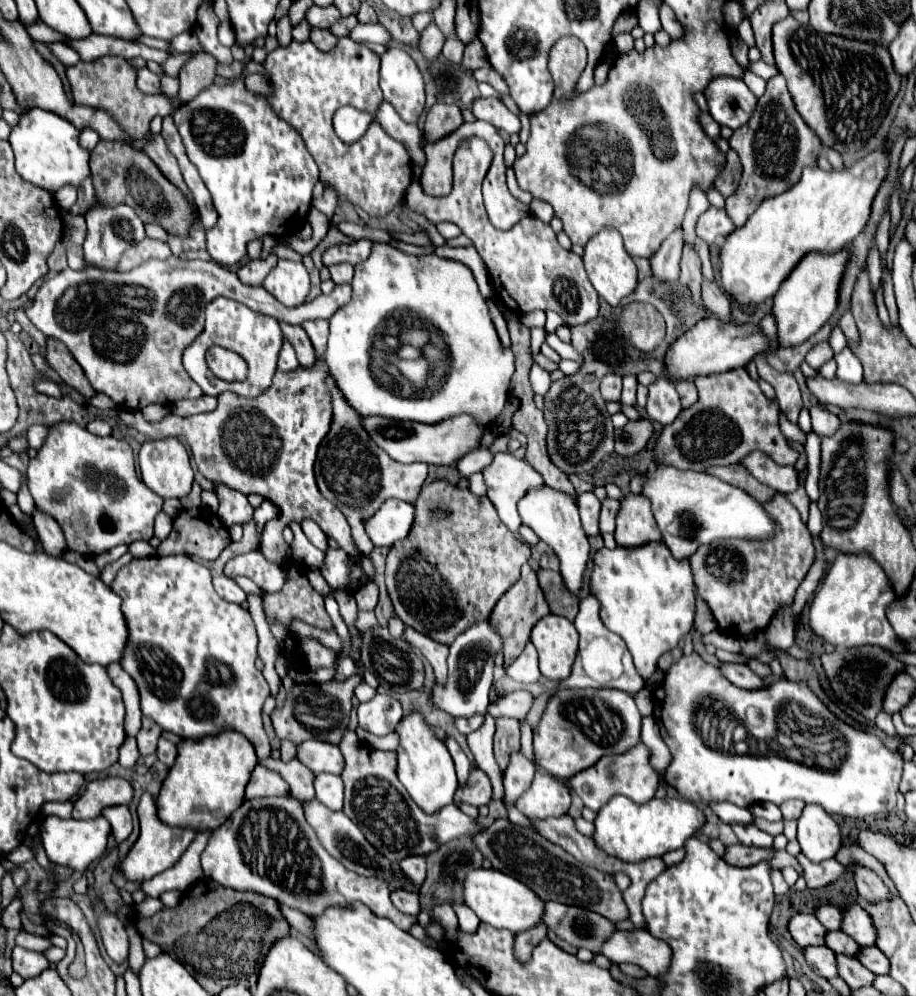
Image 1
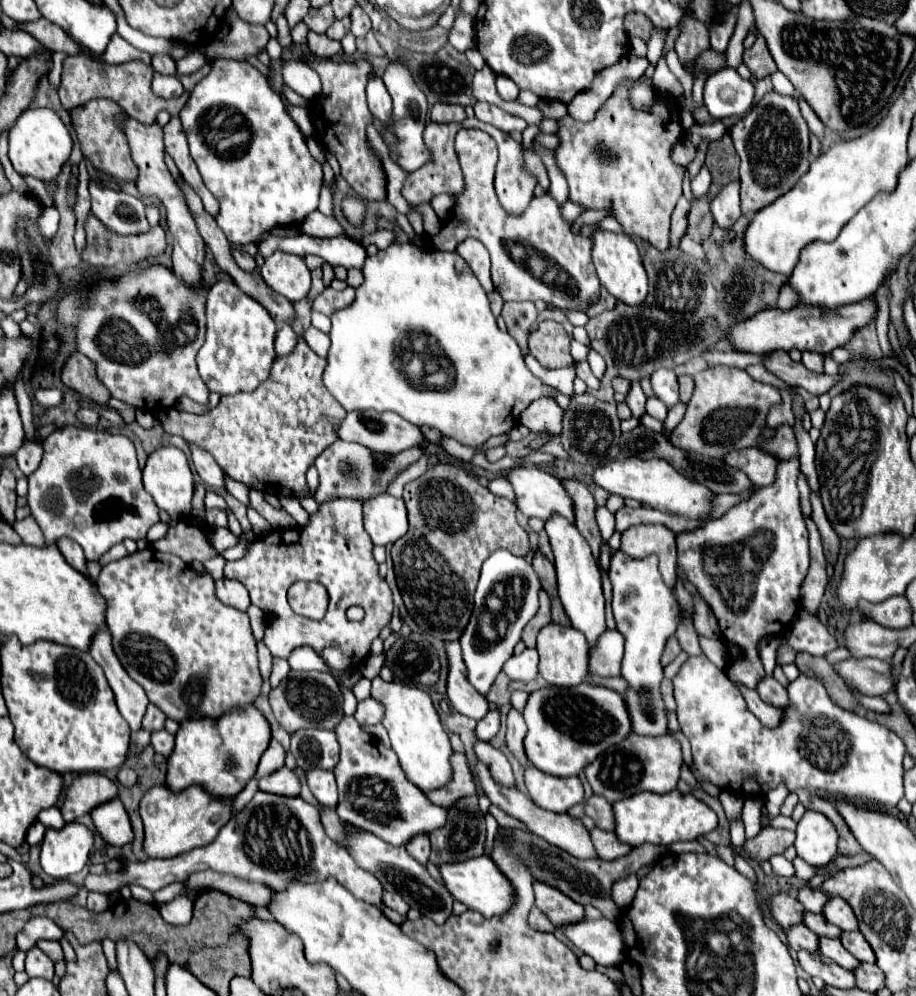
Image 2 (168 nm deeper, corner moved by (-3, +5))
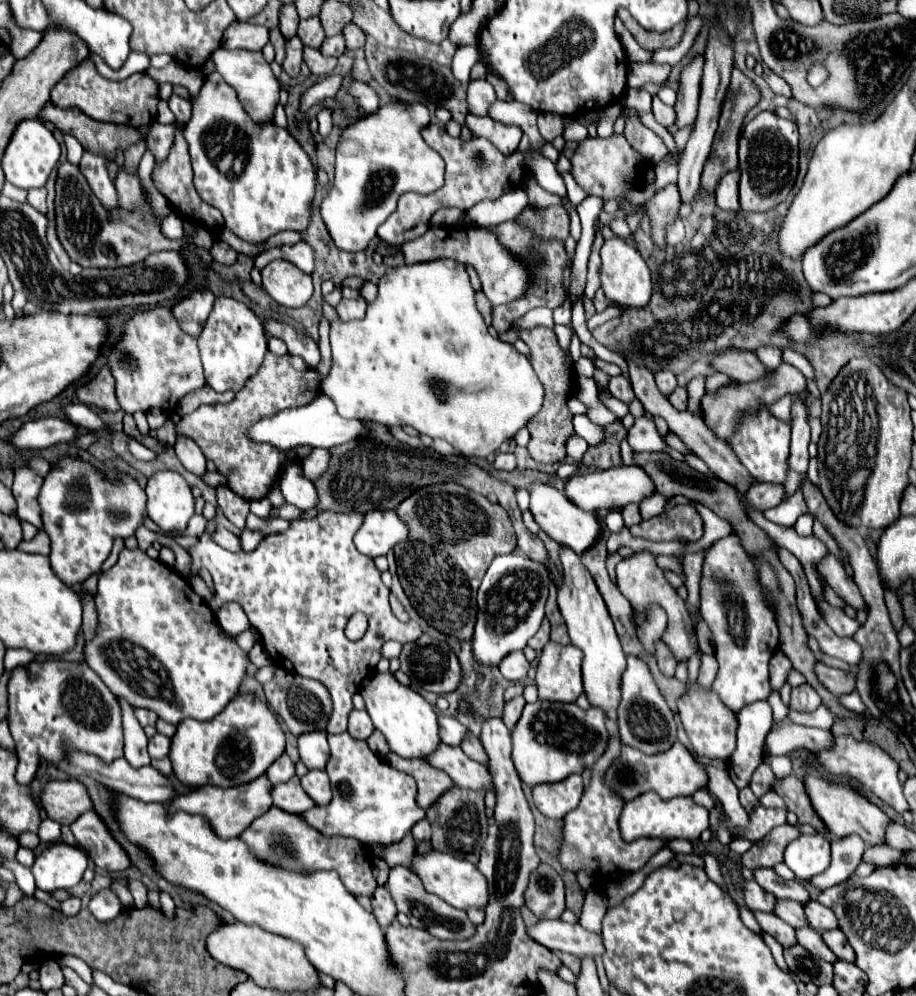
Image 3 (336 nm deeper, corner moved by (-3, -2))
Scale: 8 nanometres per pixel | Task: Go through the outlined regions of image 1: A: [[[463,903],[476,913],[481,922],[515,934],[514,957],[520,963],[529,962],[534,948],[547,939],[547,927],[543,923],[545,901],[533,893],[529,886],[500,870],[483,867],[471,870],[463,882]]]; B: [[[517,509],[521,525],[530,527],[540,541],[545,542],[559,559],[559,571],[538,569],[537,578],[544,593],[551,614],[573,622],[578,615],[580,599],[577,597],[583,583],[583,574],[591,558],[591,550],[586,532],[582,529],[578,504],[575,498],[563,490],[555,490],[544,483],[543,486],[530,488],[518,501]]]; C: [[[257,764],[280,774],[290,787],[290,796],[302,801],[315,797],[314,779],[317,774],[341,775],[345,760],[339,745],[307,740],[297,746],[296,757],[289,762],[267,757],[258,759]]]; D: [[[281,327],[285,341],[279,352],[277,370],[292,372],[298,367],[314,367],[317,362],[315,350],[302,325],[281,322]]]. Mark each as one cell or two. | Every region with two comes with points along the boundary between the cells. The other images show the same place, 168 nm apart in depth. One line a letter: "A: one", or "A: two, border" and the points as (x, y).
A: two, border (542, 923), (534, 924), (528, 929), (515, 934)
B: two, border (559, 570), (565, 586), (576, 595)
C: two, border (295, 758), (307, 765), (316, 774)
D: two, border (285, 340), (292, 346), (300, 366)

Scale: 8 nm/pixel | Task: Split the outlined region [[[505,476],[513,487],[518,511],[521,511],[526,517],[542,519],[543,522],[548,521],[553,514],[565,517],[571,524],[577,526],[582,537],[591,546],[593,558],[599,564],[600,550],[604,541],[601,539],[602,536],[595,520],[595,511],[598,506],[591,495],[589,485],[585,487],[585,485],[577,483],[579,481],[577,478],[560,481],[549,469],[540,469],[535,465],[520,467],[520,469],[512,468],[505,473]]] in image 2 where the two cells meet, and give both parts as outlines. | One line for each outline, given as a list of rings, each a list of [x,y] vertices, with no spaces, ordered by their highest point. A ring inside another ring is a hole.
[[[539,466],[512,468],[505,473],[507,480],[513,487],[516,507],[526,517],[539,518],[546,522],[553,514],[559,514],[574,524],[574,503],[567,493],[563,482],[548,470],[540,469]]]
[[[579,479],[563,480],[563,487],[571,497],[574,503],[574,524],[579,529],[582,537],[591,546],[593,558],[599,564],[600,550],[604,541],[599,533],[597,521],[595,520],[595,511],[597,511],[597,503],[591,495],[591,487],[589,485],[581,485],[577,483]]]

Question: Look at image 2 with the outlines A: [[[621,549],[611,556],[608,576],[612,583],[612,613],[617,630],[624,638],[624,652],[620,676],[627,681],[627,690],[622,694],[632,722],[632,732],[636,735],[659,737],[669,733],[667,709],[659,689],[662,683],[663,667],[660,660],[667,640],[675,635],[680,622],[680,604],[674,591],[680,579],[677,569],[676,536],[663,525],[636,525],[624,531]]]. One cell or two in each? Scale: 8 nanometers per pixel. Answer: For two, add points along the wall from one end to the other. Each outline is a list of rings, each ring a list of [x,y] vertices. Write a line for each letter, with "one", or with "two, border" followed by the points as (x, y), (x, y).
A: two, border (620, 549), (633, 558), (645, 558), (649, 555), (655, 555), (662, 580), (673, 591)

